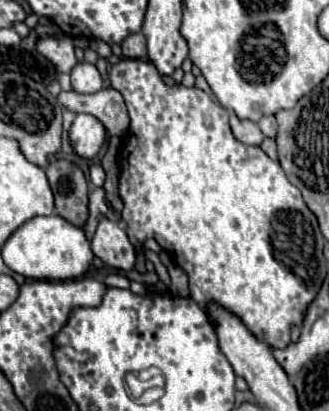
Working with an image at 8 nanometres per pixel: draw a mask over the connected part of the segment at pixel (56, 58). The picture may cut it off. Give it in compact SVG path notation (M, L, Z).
M46 36L38 42L36 50L56 68L56 72L70 72L78 64L74 54L74 44L70 38L56 40L52 36Z

